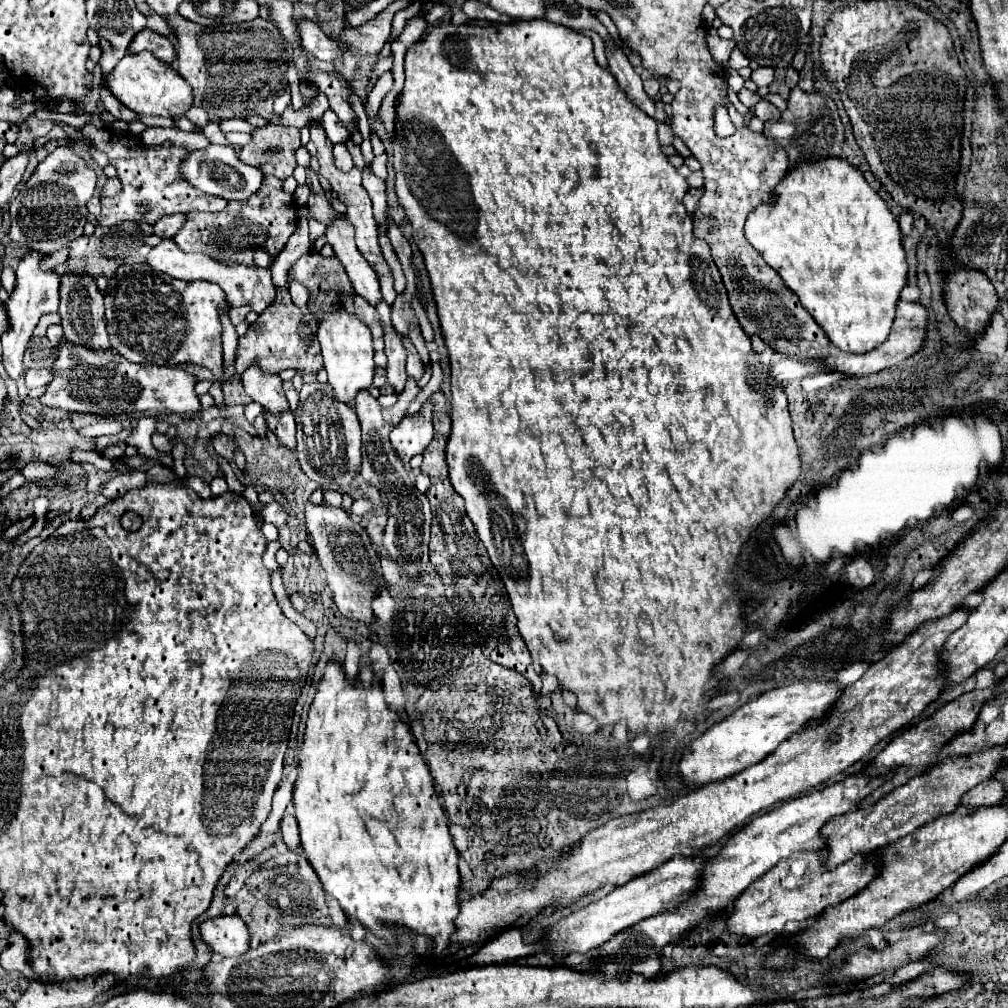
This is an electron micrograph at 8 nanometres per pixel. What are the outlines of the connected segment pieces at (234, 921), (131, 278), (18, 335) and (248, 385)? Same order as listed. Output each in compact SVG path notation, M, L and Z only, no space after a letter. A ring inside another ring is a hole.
M237 914L209 918L201 922L199 930L199 938L203 938L215 954L243 956L249 950L249 928Z
M125 262L119 266L105 292L105 320L111 348L121 356L131 362L199 364L217 376L223 376L221 308L227 310L229 302L219 284L171 278L165 272L155 272L145 262Z
M27 250L25 256L21 258L19 266L17 266L17 286L9 298L7 306L7 314L9 314L9 322L13 322L13 330L9 330L9 334L1 336L3 342L3 366L7 370L7 374L11 378L19 378L23 374L23 352L29 344L31 332L37 326L41 314L45 312L55 312L59 306L59 280L55 278L55 274L51 270L41 270L39 262L45 254L37 254L35 250Z
M251 364L243 372L241 382L243 382L243 388L245 388L247 396L251 400L259 402L265 410L277 410L277 412L289 410L289 404L285 400L283 388L281 388L283 380L277 374L263 372L261 366Z

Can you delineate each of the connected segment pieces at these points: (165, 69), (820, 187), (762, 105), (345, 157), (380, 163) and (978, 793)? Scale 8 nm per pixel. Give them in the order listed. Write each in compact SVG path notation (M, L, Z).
M149 52L125 54L103 80L107 90L125 108L143 116L181 116L191 108L191 86L171 66L163 66Z
M827 158L827 160L819 160L819 162L813 162L809 166L799 166L799 168L791 170L787 174L787 178L783 178L781 186L777 186L773 202L765 204L765 206L759 206L757 210L753 210L749 214L749 218L745 222L745 236L751 242L751 246L761 252L765 262L779 272L779 276L787 284L787 288L797 294L799 302L817 320L817 324L825 330L825 334L827 334L827 338L829 338L829 342L833 346L837 346L839 350L845 350L845 352L865 354L865 352L871 352L873 348L881 346L887 340L887 336L891 332L893 318L895 318L895 308L897 308L897 302L899 302L899 294L901 294L903 286L907 286L907 270L909 270L909 266L907 266L907 260L905 260L905 250L901 246L901 230L899 230L897 218L889 212L889 208L883 202L883 198L865 182L865 178L863 178L859 168L853 168L843 158Z
M759 100L757 106L753 108L753 112L763 122L767 122L767 120L779 120L781 118L781 112L769 100Z
M345 144L333 146L333 158L335 158L335 164L339 170L351 170L353 168L353 160L351 160L351 154L345 148Z
M387 152L373 158L373 174L381 180L387 180L387 160L389 160Z
M991 778L981 784L977 784L973 790L969 790L963 796L963 806L993 806L999 804L1007 796L1007 788L1001 780Z

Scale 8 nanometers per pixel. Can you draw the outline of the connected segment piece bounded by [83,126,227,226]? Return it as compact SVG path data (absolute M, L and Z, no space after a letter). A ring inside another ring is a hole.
M85 126L83 134L109 156L109 162L117 168L117 178L121 180L123 188L117 196L105 196L101 198L101 216L99 224L101 226L115 226L123 220L133 220L133 222L147 222L155 224L159 218L175 212L219 212L227 206L227 200L201 194L201 190L189 186L179 174L177 174L177 162L185 156L187 148L165 148L165 146L145 146L143 142L135 140L129 134L113 134L107 128L95 128L95 126ZM139 206L147 206L147 214L139 214Z

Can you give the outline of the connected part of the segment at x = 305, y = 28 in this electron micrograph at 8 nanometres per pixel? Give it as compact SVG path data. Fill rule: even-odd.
M299 22L301 32L301 46L319 60L335 60L343 56L343 48L337 40L329 38L317 24L313 22Z

